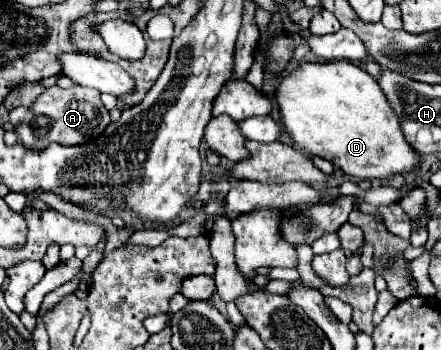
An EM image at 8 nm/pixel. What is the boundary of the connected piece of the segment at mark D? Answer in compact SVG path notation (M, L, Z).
M333 60L323 64L303 62L293 70L285 70L277 80L275 100L281 114L281 124L285 126L291 144L311 156L329 160L349 176L361 180L387 178L393 174L405 174L407 170L413 170L419 164L419 156L411 152L411 146L403 138L399 130L399 118L389 108L377 80L349 60Z

